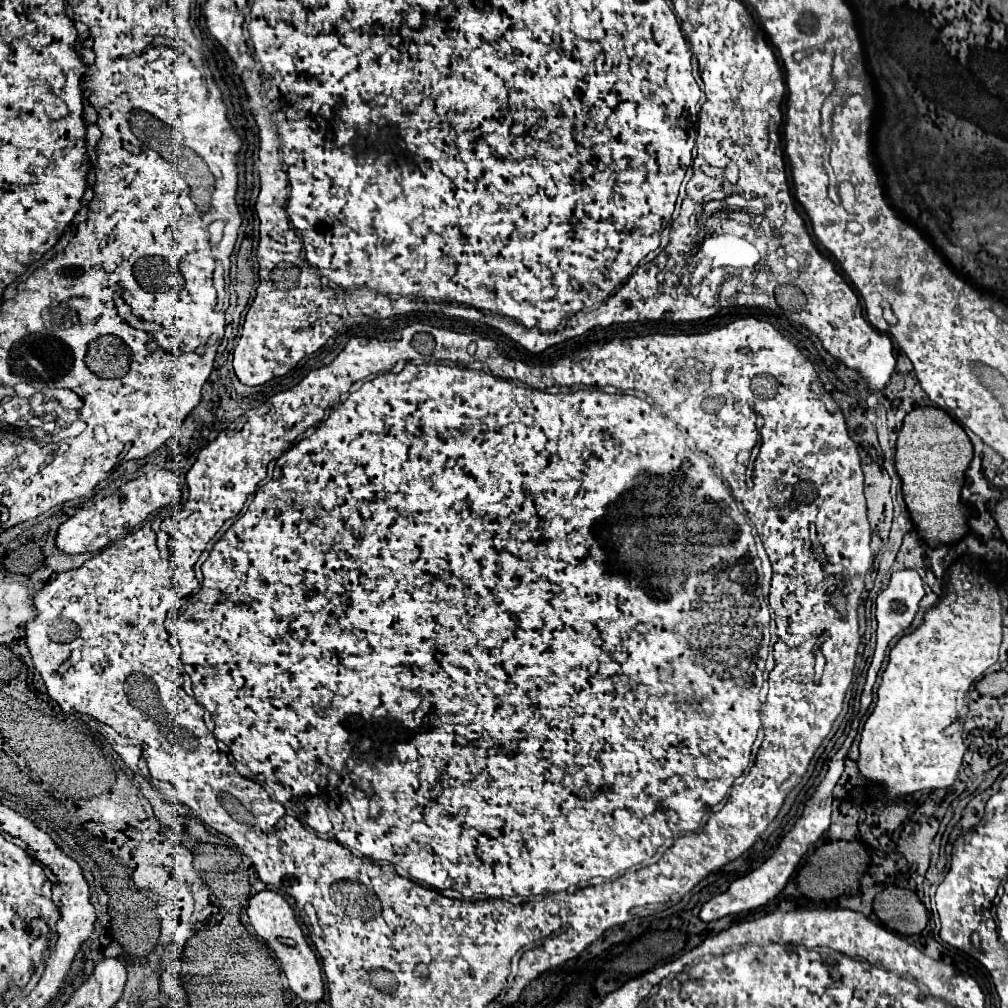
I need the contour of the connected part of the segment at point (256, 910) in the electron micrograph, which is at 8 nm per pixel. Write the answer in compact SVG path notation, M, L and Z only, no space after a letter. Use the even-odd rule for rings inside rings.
M264 890L248 900L246 912L248 912L250 924L254 926L258 936L264 938L266 942L270 942L270 946L274 946L274 950L278 950L278 960L280 960L282 970L288 978L290 990L306 1002L320 1002L324 996L324 982L322 982L322 974L320 974L320 964L318 964L318 958L312 952L306 936L304 936L304 932L298 924L298 918L296 918L292 906L288 904L288 900L278 892Z

